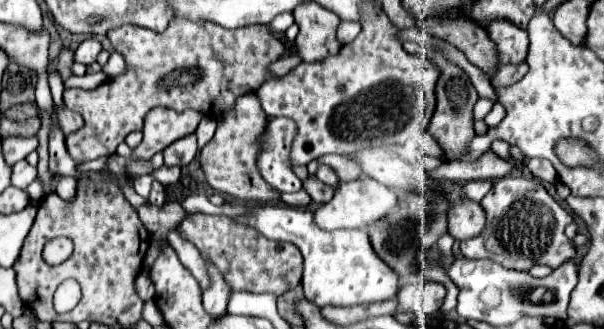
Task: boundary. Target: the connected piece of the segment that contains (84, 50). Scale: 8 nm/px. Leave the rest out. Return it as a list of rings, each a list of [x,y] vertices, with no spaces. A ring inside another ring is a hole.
[[[87,38],[87,40],[83,40],[83,42],[79,44],[79,48],[75,50],[73,60],[75,60],[75,62],[81,62],[81,64],[85,64],[85,66],[89,66],[89,64],[93,64],[93,62],[97,60],[97,54],[99,54],[99,52],[101,52],[99,40]]]

